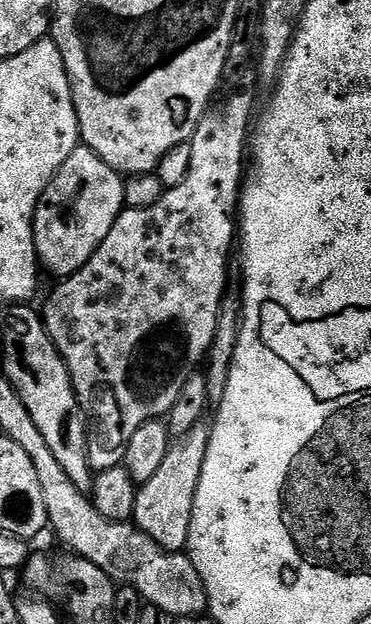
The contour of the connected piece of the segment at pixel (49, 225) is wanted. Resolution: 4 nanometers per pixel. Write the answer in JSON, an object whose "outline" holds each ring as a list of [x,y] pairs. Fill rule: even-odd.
{"outline":[[[86,146],[76,147],[74,153],[70,153],[70,157],[66,157],[66,161],[60,166],[58,173],[50,181],[50,185],[44,190],[38,201],[38,209],[32,226],[36,242],[36,258],[42,264],[43,270],[45,267],[46,270],[60,275],[56,277],[67,277],[78,269],[82,269],[82,265],[86,265],[86,261],[90,261],[90,257],[96,252],[98,245],[102,245],[102,241],[106,241],[106,233],[110,233],[120,212],[125,210],[124,184],[125,180],[120,172],[110,165],[106,165],[106,161],[102,161],[102,157],[98,157],[98,153],[94,153]]]}

